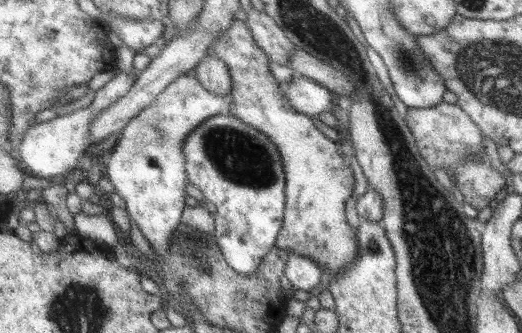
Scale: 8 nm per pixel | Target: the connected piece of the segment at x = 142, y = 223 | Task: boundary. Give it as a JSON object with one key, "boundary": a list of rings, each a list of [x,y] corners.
{"boundary":[[[193,69],[170,83],[153,103],[137,114],[119,134],[119,140],[104,157],[103,171],[125,201],[129,219],[149,241],[156,253],[166,253],[173,232],[181,225],[187,187],[185,140],[205,120],[230,113],[229,95],[208,91]]]}

